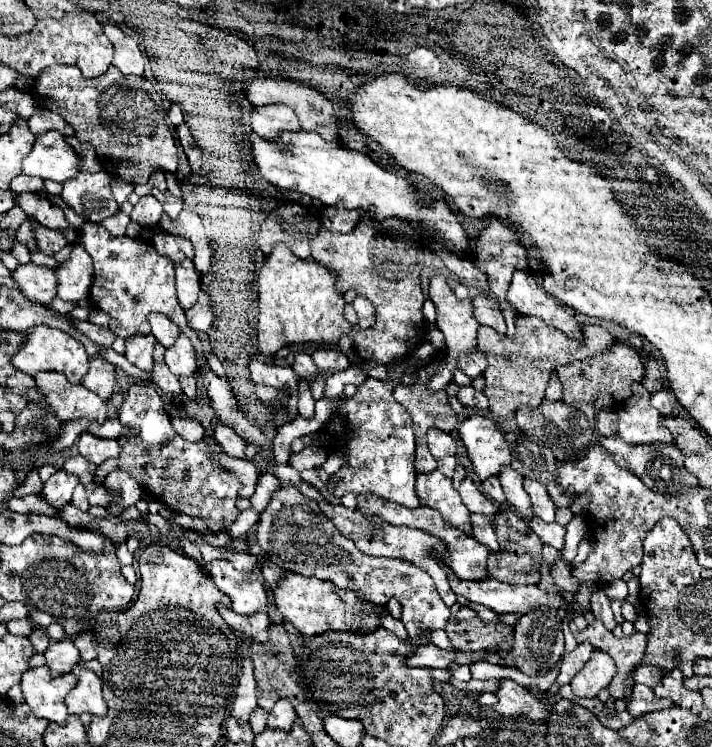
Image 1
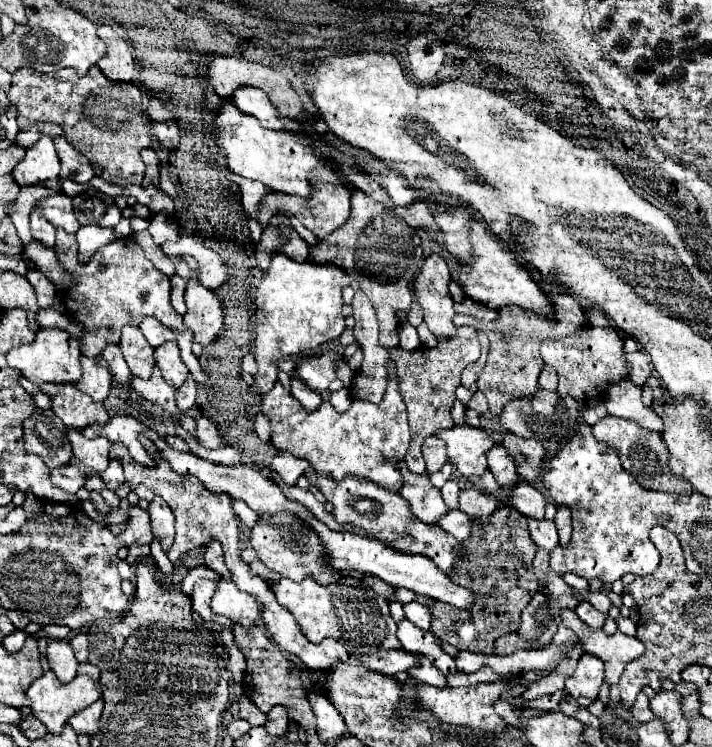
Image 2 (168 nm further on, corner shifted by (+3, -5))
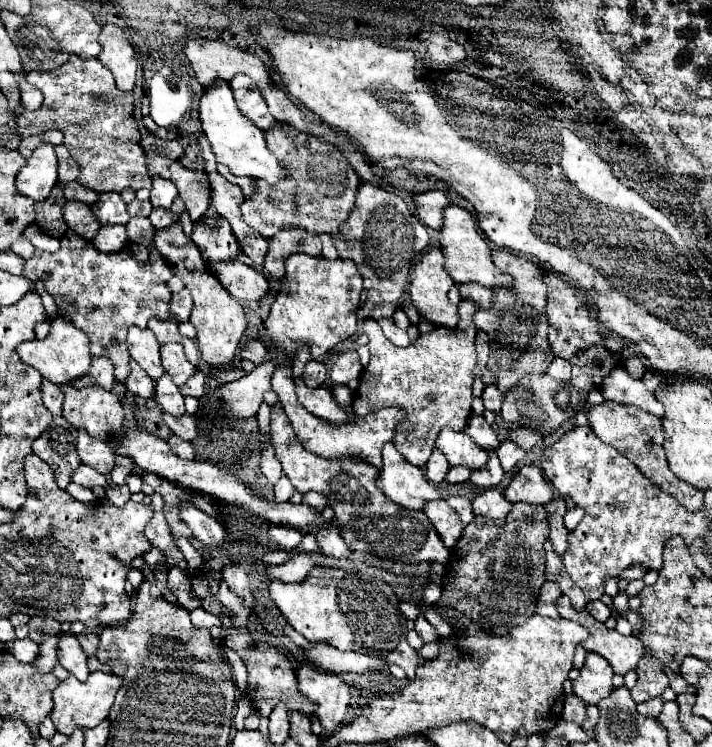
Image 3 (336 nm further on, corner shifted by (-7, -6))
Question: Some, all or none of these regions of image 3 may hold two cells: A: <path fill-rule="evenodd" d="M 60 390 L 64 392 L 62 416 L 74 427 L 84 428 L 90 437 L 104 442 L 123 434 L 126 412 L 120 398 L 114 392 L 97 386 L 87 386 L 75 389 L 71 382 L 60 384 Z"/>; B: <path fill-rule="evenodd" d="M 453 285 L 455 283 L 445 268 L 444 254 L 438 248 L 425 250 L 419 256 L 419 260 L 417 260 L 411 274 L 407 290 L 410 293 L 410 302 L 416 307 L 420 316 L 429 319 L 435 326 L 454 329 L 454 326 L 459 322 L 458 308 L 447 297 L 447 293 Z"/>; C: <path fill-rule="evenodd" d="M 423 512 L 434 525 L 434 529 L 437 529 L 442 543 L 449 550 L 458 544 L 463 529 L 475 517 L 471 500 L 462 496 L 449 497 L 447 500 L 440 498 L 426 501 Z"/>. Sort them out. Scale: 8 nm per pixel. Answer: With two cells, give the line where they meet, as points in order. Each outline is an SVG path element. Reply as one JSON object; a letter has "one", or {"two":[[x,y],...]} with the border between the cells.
{"A":"one","B":"one","C":{"two":[[447,500],[446,502],[458,514],[457,517],[462,529]]}}

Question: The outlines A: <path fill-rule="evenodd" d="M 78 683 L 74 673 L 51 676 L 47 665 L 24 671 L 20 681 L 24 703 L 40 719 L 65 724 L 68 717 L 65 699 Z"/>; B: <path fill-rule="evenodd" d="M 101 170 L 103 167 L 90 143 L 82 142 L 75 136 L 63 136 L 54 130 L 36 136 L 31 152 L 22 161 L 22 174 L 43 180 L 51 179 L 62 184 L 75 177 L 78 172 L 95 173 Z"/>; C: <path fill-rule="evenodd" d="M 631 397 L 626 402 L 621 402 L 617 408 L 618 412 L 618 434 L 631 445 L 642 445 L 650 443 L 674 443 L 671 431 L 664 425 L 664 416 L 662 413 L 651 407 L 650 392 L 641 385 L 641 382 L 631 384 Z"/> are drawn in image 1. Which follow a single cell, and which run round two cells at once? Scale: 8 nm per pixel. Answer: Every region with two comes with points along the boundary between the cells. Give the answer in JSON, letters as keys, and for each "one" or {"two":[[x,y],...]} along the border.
{"A":"one","B":{"two":[[64,136],[64,141],[78,157],[78,171]]},"C":"one"}

